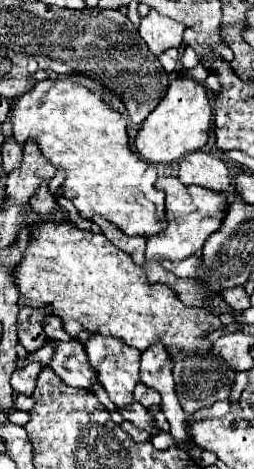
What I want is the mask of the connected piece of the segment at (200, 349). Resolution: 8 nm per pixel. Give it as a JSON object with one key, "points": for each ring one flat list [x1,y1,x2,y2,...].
{"points":[[43,223,41,227,31,231,31,243,25,251,23,261,17,267,17,287,19,287,19,307,45,307,51,305,53,313,61,317,65,331,77,339,83,329,91,333,111,335,131,347,143,351,151,343,163,343,169,353,175,357,175,393,179,403,187,415,193,415,197,409,211,407,215,401,229,399,233,389,233,379,237,371,231,371,213,351,211,341,207,339,213,329,223,329,223,323,217,315,199,309,187,307,181,299,165,285,149,285,143,269,133,263,133,259,111,245,103,233,93,233,79,229,71,223]]}

